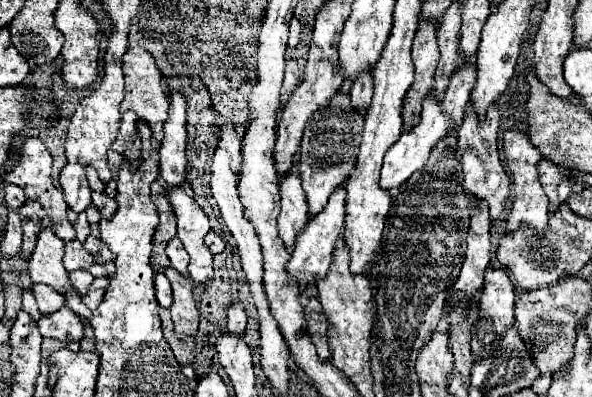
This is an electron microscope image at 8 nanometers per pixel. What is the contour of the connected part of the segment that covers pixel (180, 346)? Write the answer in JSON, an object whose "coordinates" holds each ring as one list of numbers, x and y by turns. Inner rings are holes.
{"coordinates":[[160,310,160,318,162,318,162,332,166,342,170,344,176,360,180,366,192,364,194,362,194,338,190,340,178,340,174,336,174,328,172,328,172,320,170,320,170,310]]}

